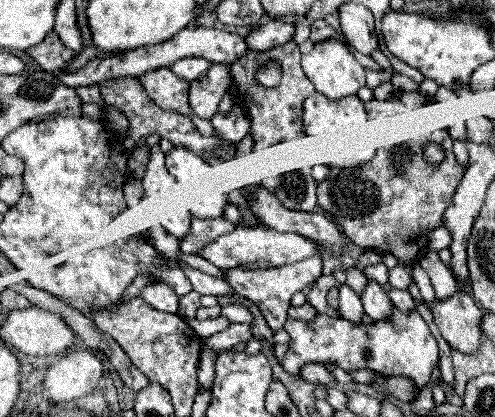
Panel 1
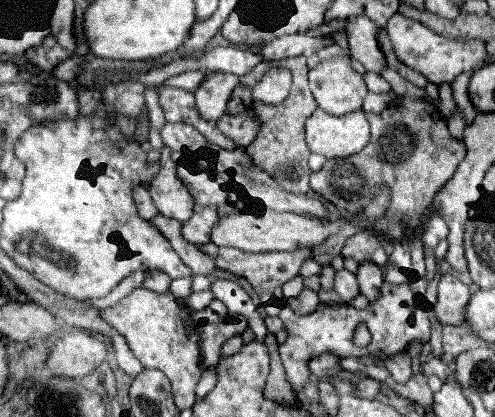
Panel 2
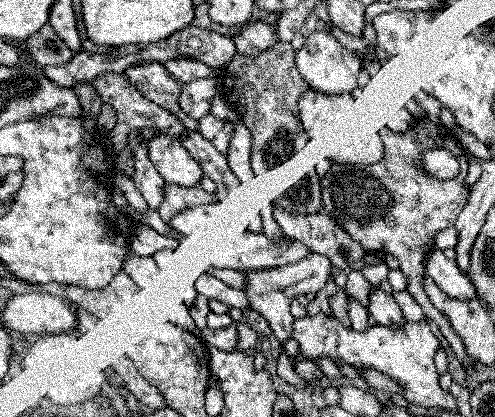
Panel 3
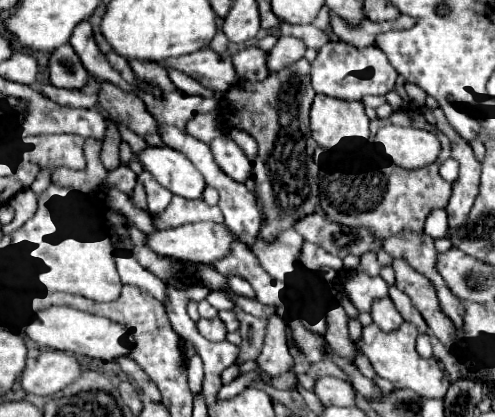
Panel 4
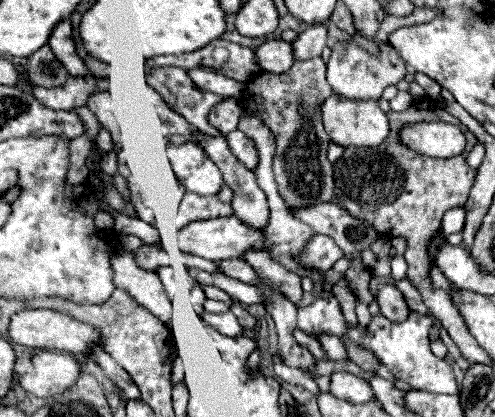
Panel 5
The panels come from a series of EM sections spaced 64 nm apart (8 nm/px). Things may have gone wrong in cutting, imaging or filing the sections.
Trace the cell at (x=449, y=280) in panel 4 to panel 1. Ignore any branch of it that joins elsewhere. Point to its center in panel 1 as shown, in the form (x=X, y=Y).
(x=443, y=283)

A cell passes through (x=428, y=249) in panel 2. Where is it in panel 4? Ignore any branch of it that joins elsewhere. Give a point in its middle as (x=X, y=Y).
(x=436, y=226)

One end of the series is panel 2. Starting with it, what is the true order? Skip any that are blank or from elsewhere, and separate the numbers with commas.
2, 1, 3, 5, 4

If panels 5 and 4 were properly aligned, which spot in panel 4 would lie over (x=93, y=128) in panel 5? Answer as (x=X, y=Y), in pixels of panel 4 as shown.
(x=109, y=123)

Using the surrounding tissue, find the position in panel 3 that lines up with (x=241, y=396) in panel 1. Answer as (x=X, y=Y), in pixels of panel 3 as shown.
(x=250, y=406)

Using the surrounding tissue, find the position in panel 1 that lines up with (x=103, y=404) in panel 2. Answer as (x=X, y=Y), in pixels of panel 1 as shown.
(x=107, y=415)

